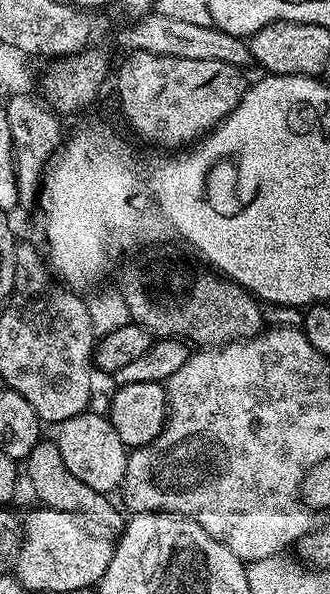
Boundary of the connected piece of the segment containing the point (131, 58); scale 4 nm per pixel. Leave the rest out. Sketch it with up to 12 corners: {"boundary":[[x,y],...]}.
{"boundary":[[130,52],[116,68],[140,139],[182,150],[232,114],[232,64]]}

